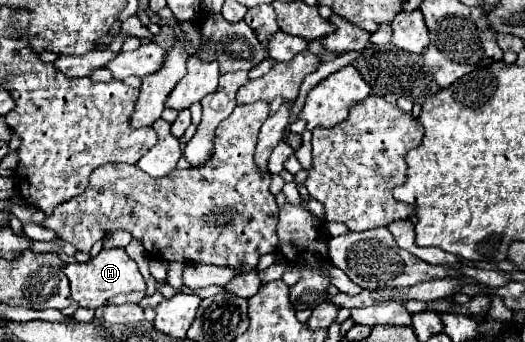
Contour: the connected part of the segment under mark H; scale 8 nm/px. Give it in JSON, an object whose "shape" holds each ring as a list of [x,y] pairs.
{"shape":[[[103,249],[97,257],[89,259],[87,263],[63,265],[63,273],[67,275],[71,283],[73,301],[79,303],[81,307],[97,309],[97,307],[107,305],[107,301],[115,295],[131,293],[131,291],[145,291],[143,275],[139,273],[137,263],[125,253],[125,249]]]}

